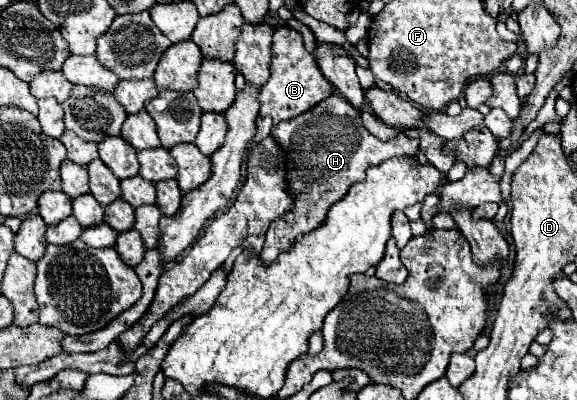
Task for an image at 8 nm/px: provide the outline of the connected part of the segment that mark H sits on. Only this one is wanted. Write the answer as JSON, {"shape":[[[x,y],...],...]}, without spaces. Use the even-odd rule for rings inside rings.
{"shape":[[[330,95],[290,121],[282,121],[272,129],[272,137],[286,157],[286,185],[288,193],[294,197],[294,205],[288,215],[276,219],[266,233],[266,241],[260,251],[260,259],[266,263],[276,261],[280,253],[292,249],[298,235],[308,235],[310,231],[318,229],[326,219],[330,205],[338,203],[352,183],[364,181],[364,171],[368,167],[390,157],[414,157],[418,153],[418,141],[404,137],[404,133],[390,141],[380,141],[374,137],[362,125],[360,113],[338,95]],[[302,195],[306,195],[306,199],[302,199]]]}

